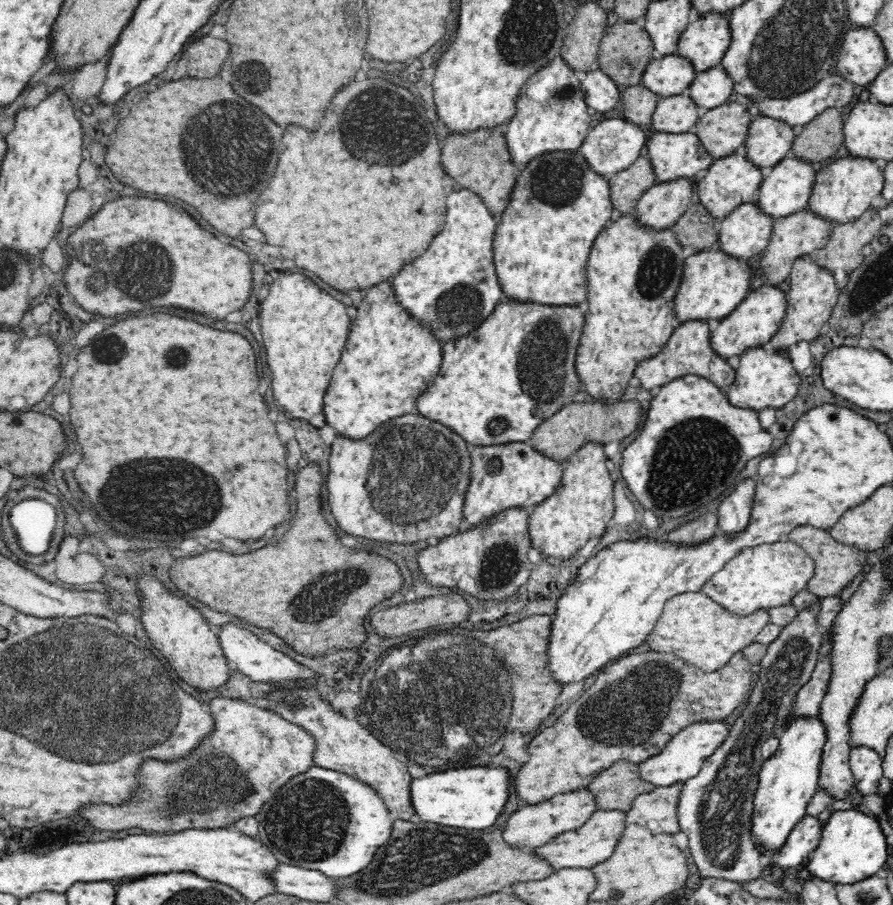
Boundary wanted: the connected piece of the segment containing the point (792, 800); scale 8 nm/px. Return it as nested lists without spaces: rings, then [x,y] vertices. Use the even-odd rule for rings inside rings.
[[[791,713],[779,736],[776,752],[765,759],[759,774],[756,791],[753,831],[766,846],[782,846],[788,832],[806,816],[806,806],[818,791],[818,776],[828,729],[819,715]]]

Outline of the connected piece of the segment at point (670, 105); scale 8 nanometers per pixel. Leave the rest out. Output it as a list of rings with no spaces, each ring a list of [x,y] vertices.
[[[686,87],[678,94],[659,95],[651,123],[656,131],[684,132],[694,129],[701,113],[691,97],[690,88]]]

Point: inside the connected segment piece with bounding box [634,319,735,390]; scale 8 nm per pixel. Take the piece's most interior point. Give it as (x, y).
(688, 350)

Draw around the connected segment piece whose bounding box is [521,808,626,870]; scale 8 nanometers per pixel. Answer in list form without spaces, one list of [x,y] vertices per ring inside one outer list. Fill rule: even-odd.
[[[598,809],[591,819],[580,828],[564,830],[550,840],[542,842],[540,846],[522,846],[526,853],[532,857],[546,861],[546,865],[552,870],[564,868],[564,866],[580,867],[590,869],[594,864],[606,860],[614,850],[614,844],[624,830],[624,811]]]

